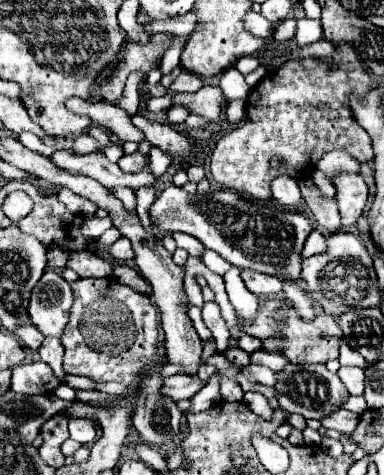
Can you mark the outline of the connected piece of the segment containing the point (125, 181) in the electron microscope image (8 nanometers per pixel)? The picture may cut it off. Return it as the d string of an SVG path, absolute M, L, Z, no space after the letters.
M148 140L138 145L138 150L146 155L146 166L140 173L124 173L116 163L108 161L102 153L88 153L88 155L74 155L72 151L56 151L50 161L72 175L84 175L96 179L106 189L110 187L130 187L140 189L144 185L154 185L154 177L150 175L149 152L152 148Z

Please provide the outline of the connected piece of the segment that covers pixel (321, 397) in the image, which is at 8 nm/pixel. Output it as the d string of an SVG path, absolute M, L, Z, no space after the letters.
M286 365L280 373L276 373L276 391L278 391L278 403L282 409L290 413L298 413L306 419L324 419L332 415L336 409L340 409L350 393L340 381L338 375L330 373L324 365Z

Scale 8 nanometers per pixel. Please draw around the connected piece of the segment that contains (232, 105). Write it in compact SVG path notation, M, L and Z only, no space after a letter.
M230 101L230 103L228 103L226 117L228 117L228 121L230 121L232 125L236 125L236 123L240 123L240 121L244 119L244 113L246 113L244 107L246 107L244 101Z

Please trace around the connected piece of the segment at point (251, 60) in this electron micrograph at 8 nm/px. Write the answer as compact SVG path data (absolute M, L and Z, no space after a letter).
M244 57L244 59L240 59L240 61L236 63L236 69L238 69L242 75L252 73L256 67L260 67L260 63L258 63L256 57Z

